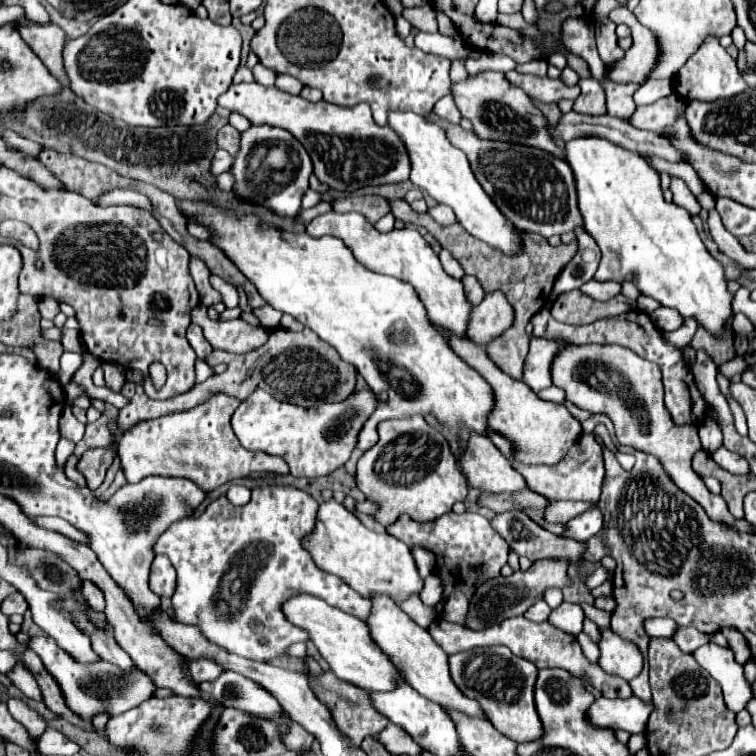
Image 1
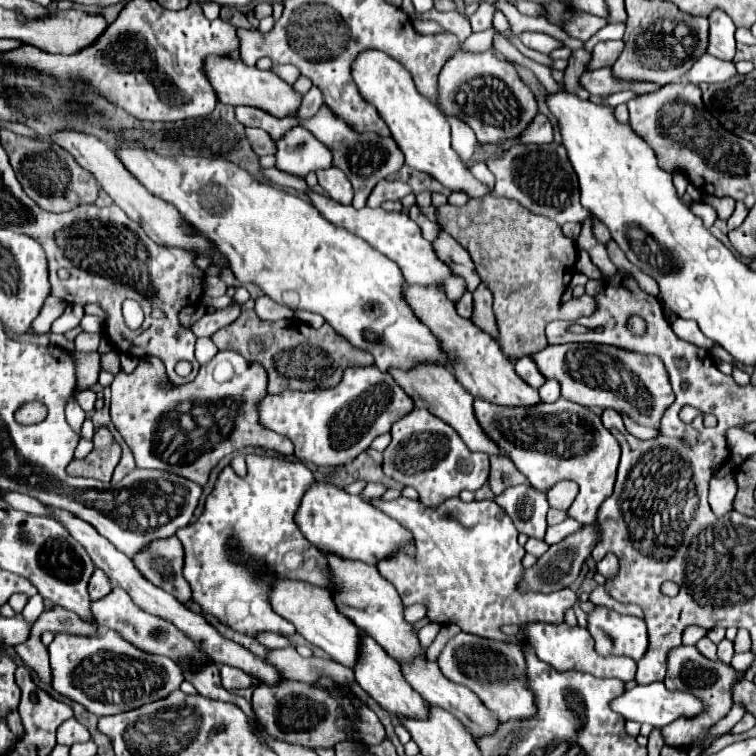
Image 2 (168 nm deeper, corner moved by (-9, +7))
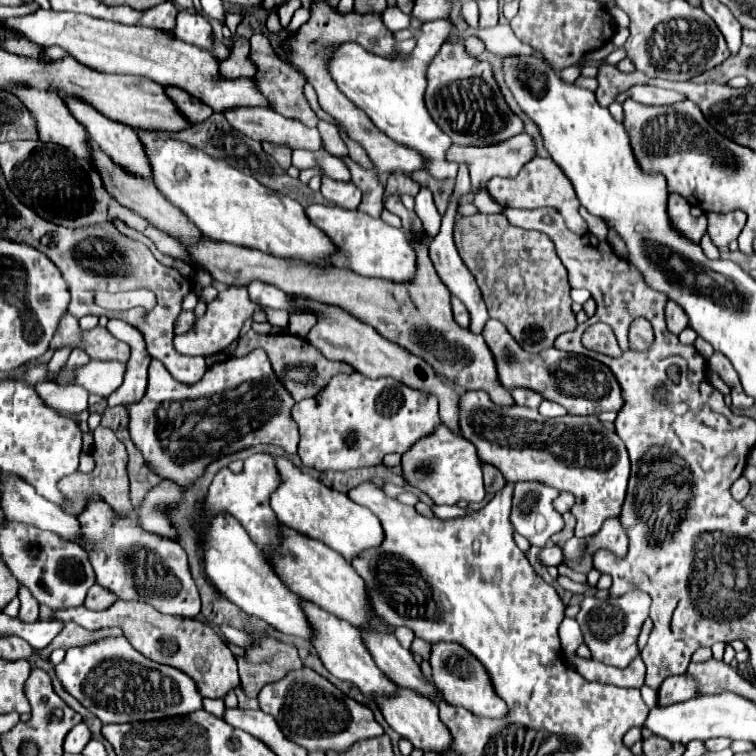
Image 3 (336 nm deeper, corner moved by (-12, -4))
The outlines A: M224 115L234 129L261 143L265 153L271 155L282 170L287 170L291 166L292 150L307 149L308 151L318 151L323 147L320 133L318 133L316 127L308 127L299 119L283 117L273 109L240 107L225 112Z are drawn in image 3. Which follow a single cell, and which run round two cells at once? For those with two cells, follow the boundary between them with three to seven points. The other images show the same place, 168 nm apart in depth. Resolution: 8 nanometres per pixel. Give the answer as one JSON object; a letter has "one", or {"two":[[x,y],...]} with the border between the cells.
{"A":{"two":[[262,144],[269,142],[284,145],[291,150]]}}

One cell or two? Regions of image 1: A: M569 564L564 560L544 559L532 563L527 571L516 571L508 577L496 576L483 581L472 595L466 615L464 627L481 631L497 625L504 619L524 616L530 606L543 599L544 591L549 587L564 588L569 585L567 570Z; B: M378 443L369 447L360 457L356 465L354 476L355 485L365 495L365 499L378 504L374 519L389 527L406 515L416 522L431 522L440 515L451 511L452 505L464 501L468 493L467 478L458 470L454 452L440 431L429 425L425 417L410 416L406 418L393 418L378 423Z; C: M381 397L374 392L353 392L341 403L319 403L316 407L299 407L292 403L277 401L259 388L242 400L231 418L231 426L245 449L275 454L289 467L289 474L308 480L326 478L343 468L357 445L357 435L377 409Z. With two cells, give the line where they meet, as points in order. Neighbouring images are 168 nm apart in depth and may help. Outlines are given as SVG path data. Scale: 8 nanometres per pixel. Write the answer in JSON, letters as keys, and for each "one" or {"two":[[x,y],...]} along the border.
{"A":"one","B":"one","C":"one"}

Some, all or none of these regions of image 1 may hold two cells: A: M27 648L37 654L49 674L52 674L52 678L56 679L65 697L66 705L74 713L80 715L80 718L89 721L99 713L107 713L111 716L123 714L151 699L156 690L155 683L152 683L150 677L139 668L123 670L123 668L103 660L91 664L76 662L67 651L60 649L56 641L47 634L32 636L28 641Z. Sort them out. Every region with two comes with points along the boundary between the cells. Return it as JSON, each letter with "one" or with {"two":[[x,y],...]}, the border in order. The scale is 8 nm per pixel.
{"A":"one"}

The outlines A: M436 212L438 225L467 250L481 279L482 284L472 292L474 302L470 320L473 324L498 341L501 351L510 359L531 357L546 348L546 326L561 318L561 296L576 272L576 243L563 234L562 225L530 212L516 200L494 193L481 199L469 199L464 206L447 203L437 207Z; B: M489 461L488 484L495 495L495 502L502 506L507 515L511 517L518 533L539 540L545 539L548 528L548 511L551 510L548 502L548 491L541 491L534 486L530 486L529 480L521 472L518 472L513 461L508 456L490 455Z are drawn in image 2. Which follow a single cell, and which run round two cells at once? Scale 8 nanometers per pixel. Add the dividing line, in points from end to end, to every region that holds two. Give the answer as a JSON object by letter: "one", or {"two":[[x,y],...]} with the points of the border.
{"A":{"two":[[482,283],[491,292],[491,309],[496,321],[498,340]]},"B":{"two":[[528,484],[518,483],[511,485],[495,497]]}}

